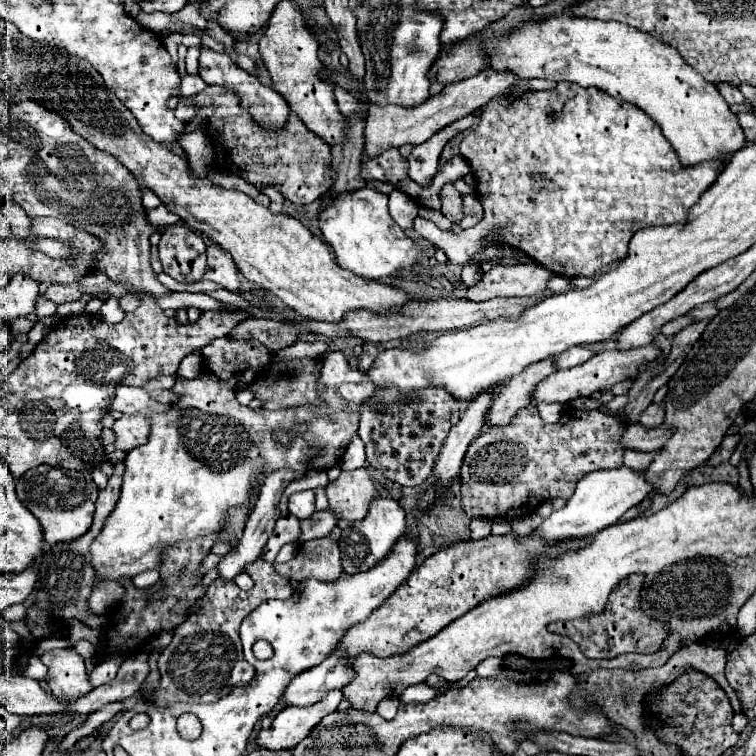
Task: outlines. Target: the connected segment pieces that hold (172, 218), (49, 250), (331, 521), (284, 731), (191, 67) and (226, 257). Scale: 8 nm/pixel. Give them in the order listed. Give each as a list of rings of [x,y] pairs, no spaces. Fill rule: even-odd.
[[[160,205],[160,207],[152,209],[152,211],[148,211],[148,219],[150,219],[150,223],[154,227],[166,227],[166,225],[174,225],[174,223],[180,221],[176,213],[166,209],[166,205]]]
[[[40,239],[40,241],[36,241],[36,245],[34,247],[38,247],[40,251],[44,251],[46,255],[50,255],[50,257],[62,257],[62,259],[70,259],[70,253],[72,253],[72,249],[68,247],[68,245],[64,245],[64,243],[58,243],[58,241],[52,241],[52,239]]]
[[[326,509],[326,511],[316,511],[314,515],[310,515],[310,519],[302,519],[300,523],[302,523],[300,541],[310,541],[326,537],[336,527],[338,517],[332,509]]]
[[[332,689],[324,699],[320,699],[314,705],[282,709],[274,717],[272,727],[260,731],[258,745],[266,749],[290,749],[292,745],[298,745],[310,733],[310,727],[318,725],[324,715],[336,711],[340,701],[342,701],[342,691]]]
[[[190,47],[188,55],[186,55],[186,71],[190,75],[198,75],[198,57],[200,57],[200,49],[198,47]]]
[[[212,243],[208,245],[208,267],[202,277],[202,281],[214,281],[220,287],[224,287],[230,293],[236,295],[248,295],[240,289],[240,271],[228,251],[224,251],[220,245]]]

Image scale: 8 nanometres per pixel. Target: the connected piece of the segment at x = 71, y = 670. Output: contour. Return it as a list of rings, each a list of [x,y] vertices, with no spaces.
[[[52,649],[40,659],[48,667],[46,683],[54,697],[78,699],[92,691],[90,679],[84,669],[84,659],[76,651]]]

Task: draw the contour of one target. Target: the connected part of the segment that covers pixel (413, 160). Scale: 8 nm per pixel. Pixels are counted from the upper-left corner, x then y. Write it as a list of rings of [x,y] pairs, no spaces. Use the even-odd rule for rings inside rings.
[[[470,113],[450,125],[446,125],[444,129],[440,129],[438,133],[434,133],[428,141],[416,145],[408,157],[408,167],[410,167],[410,177],[420,183],[420,185],[426,185],[430,183],[430,179],[434,177],[436,173],[436,167],[438,167],[438,157],[444,149],[444,145],[454,137],[458,135],[460,131],[464,129],[470,129],[472,125],[476,125],[476,115]]]

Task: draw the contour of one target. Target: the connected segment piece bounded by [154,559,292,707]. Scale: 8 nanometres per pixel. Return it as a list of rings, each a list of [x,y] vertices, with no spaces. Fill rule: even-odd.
[[[264,559],[248,565],[246,570],[252,570],[254,587],[250,591],[242,591],[236,583],[222,583],[222,579],[216,579],[208,587],[200,611],[186,617],[186,621],[174,629],[172,643],[158,659],[162,679],[158,691],[154,693],[156,705],[170,707],[180,701],[212,703],[226,697],[234,687],[248,685],[254,679],[254,667],[242,655],[242,643],[238,635],[240,623],[266,599],[290,599],[292,587],[274,571],[272,563],[266,563]]]

